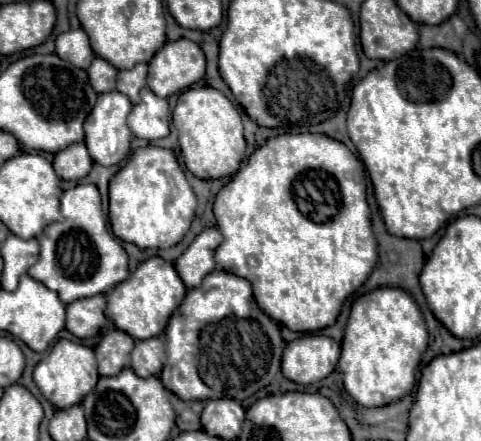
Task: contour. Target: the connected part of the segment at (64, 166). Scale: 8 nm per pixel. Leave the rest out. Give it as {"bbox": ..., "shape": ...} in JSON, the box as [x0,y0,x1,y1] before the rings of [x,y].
{"bbox":[54,143,92,179],"shape":[[[84,143],[70,145],[54,157],[54,171],[60,179],[82,179],[92,167],[92,157]]]}

